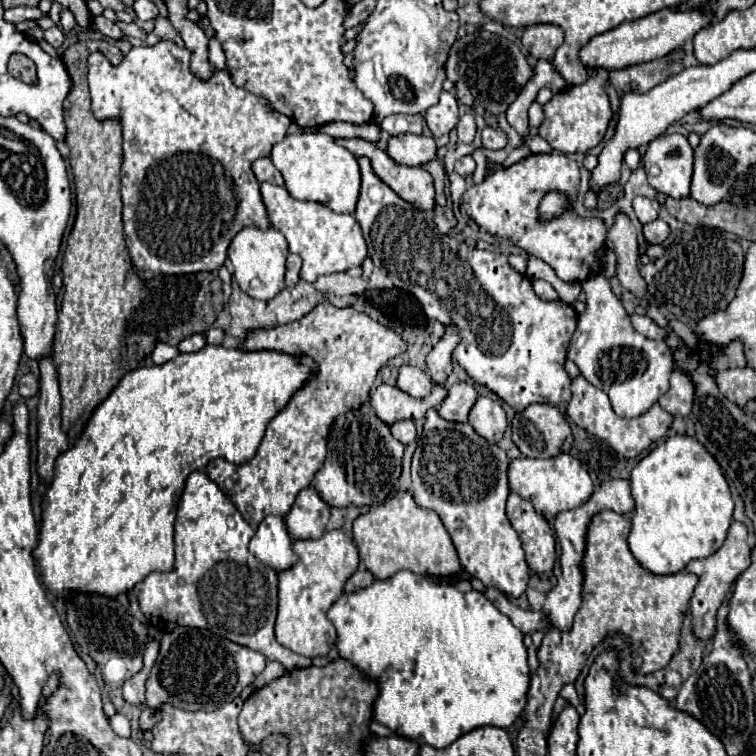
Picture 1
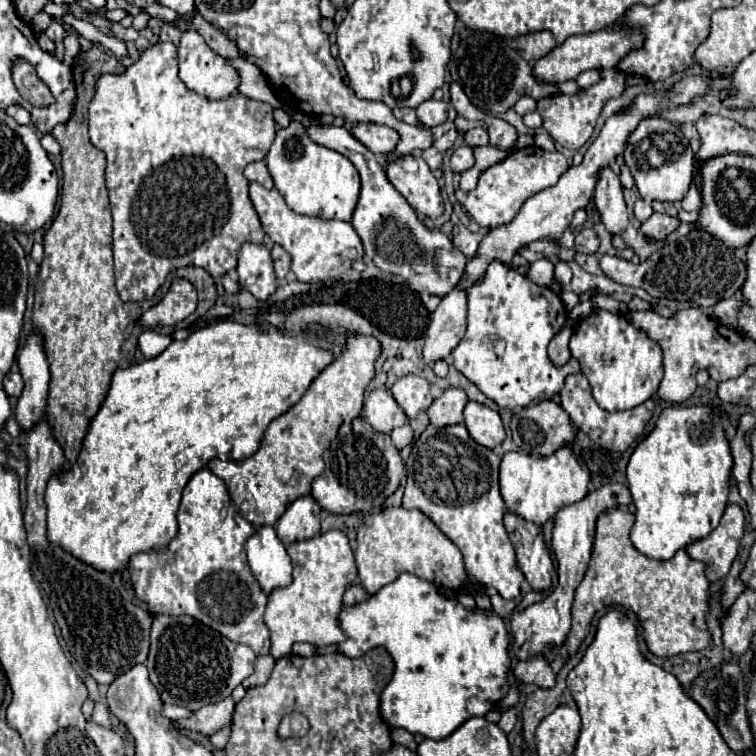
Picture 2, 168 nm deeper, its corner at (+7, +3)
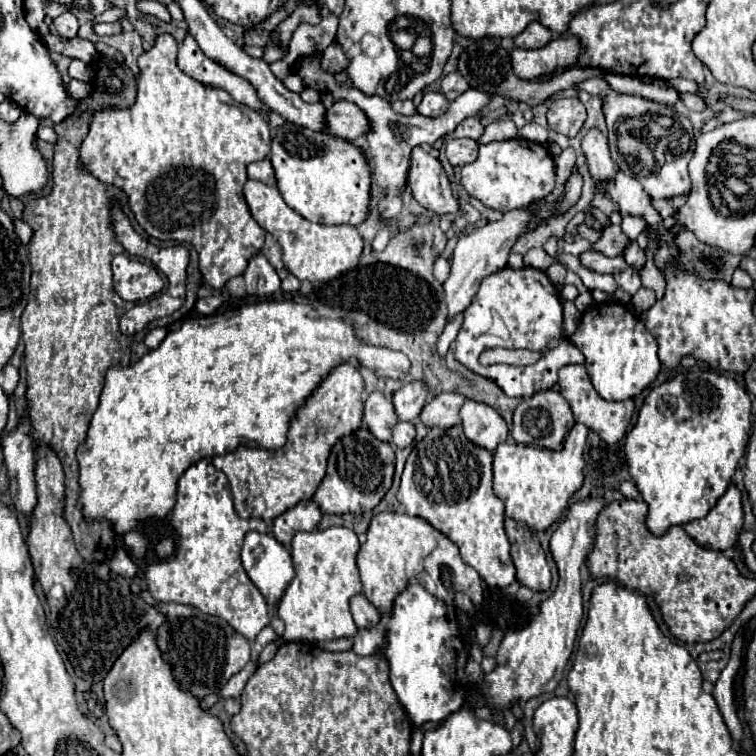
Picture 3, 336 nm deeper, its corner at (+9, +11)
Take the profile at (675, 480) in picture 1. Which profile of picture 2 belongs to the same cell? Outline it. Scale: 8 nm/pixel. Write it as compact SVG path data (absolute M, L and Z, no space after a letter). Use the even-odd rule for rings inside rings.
M709 405L665 407L657 417L653 431L641 439L631 453L627 463L627 481L637 509L631 541L643 555L651 559L671 559L677 549L707 537L719 525L719 519L727 507L729 477L733 467L731 445L723 427L725 417L727 413L723 409Z

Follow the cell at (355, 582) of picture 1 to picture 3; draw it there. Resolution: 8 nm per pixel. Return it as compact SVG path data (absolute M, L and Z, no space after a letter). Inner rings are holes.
M357 593L355 597L351 597L349 605L351 605L353 621L355 621L355 625L357 625L359 629L373 627L373 625L379 621L379 617L381 617L381 613L367 601L367 597L365 597L363 593Z

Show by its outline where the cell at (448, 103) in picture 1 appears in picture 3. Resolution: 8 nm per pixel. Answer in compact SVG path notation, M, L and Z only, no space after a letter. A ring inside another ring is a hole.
M425 93L423 101L417 105L417 113L427 117L439 117L449 109L449 101L443 97L443 93Z

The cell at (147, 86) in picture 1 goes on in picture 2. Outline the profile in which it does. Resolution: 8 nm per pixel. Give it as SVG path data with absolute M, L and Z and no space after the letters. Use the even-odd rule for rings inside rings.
M155 43L149 49L141 53L141 57L127 67L125 73L121 75L103 75L97 81L95 97L89 105L89 137L91 143L105 153L107 165L105 165L105 185L109 191L109 201L111 201L111 211L113 211L113 257L115 257L115 283L117 283L117 293L123 301L143 301L151 299L155 291L161 287L165 281L167 273L183 267L183 265L197 265L203 267L211 277L223 277L227 271L237 267L237 253L239 247L247 241L251 243L263 243L265 233L261 229L261 221L253 209L253 203L249 199L249 181L243 177L243 169L259 161L261 157L267 155L273 139L275 139L275 119L273 119L273 107L269 103L253 101L241 93L231 95L229 99L223 101L211 101L207 97L199 97L197 93L189 91L185 83L177 75L177 49L173 43Z

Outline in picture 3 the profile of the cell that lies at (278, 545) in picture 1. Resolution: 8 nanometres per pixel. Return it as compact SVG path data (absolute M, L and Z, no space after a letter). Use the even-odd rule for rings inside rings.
M249 531L241 551L243 567L269 605L281 599L283 589L295 577L289 551L271 535Z

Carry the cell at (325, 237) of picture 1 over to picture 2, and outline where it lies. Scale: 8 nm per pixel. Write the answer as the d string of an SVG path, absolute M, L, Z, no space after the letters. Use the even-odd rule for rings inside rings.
M259 183L249 185L249 197L261 219L263 231L273 243L279 243L291 255L291 271L299 281L337 281L343 271L351 269L355 261L363 259L363 243L351 223L299 215L287 207L277 189L265 189Z

